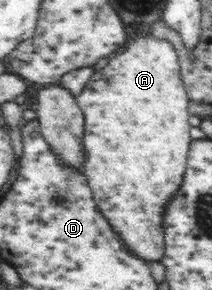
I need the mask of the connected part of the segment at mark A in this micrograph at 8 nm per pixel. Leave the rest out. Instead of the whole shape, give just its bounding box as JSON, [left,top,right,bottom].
[76,34,192,264]

